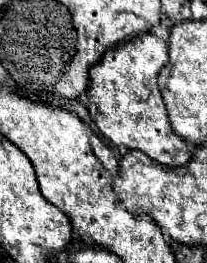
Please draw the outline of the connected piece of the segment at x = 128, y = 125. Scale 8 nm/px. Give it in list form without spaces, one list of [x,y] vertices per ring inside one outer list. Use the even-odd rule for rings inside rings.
[[[153,33],[137,35],[135,39],[109,49],[103,59],[89,69],[87,109],[99,131],[113,145],[139,149],[167,167],[183,167],[191,157],[191,151],[187,143],[173,133],[157,87],[157,75],[167,59],[167,43]]]

